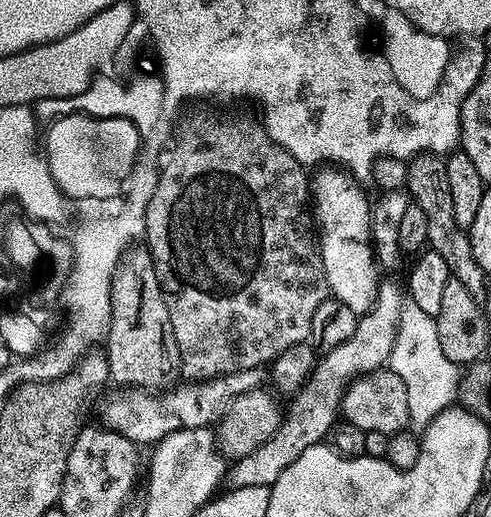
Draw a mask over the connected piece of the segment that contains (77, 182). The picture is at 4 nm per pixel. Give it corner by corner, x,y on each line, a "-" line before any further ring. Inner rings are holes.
72,113
69,116
60,118
51,122
49,134
49,164
50,173
53,182
60,183
65,177
66,187
71,193
76,195
88,195
94,189
94,183
91,177
97,181
95,183
100,187
112,189
120,185
120,179
124,177
124,173
130,167
130,157
134,153
136,147
136,131
135,123
124,117
116,116
113,118
95,118
88,114
-
108,133
118,133
122,137
122,133
128,133
128,145
122,145
122,139
118,141
118,145
108,145
110,141
104,139
102,145
96,145
96,135
108,135

